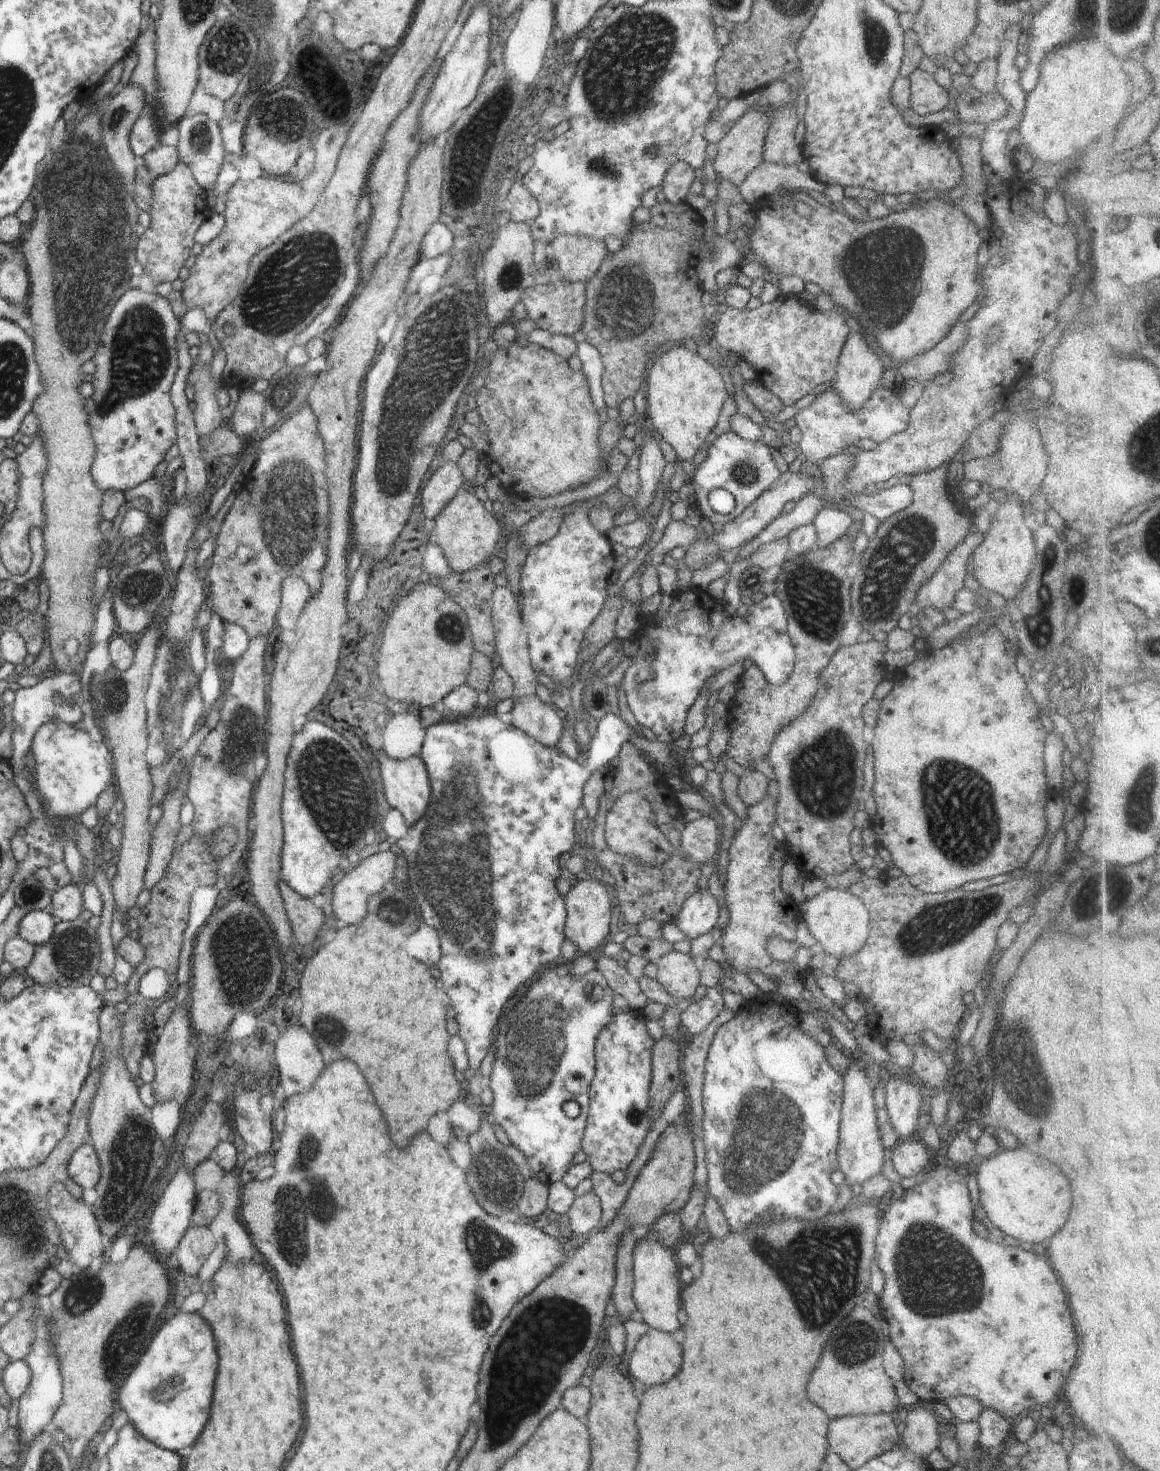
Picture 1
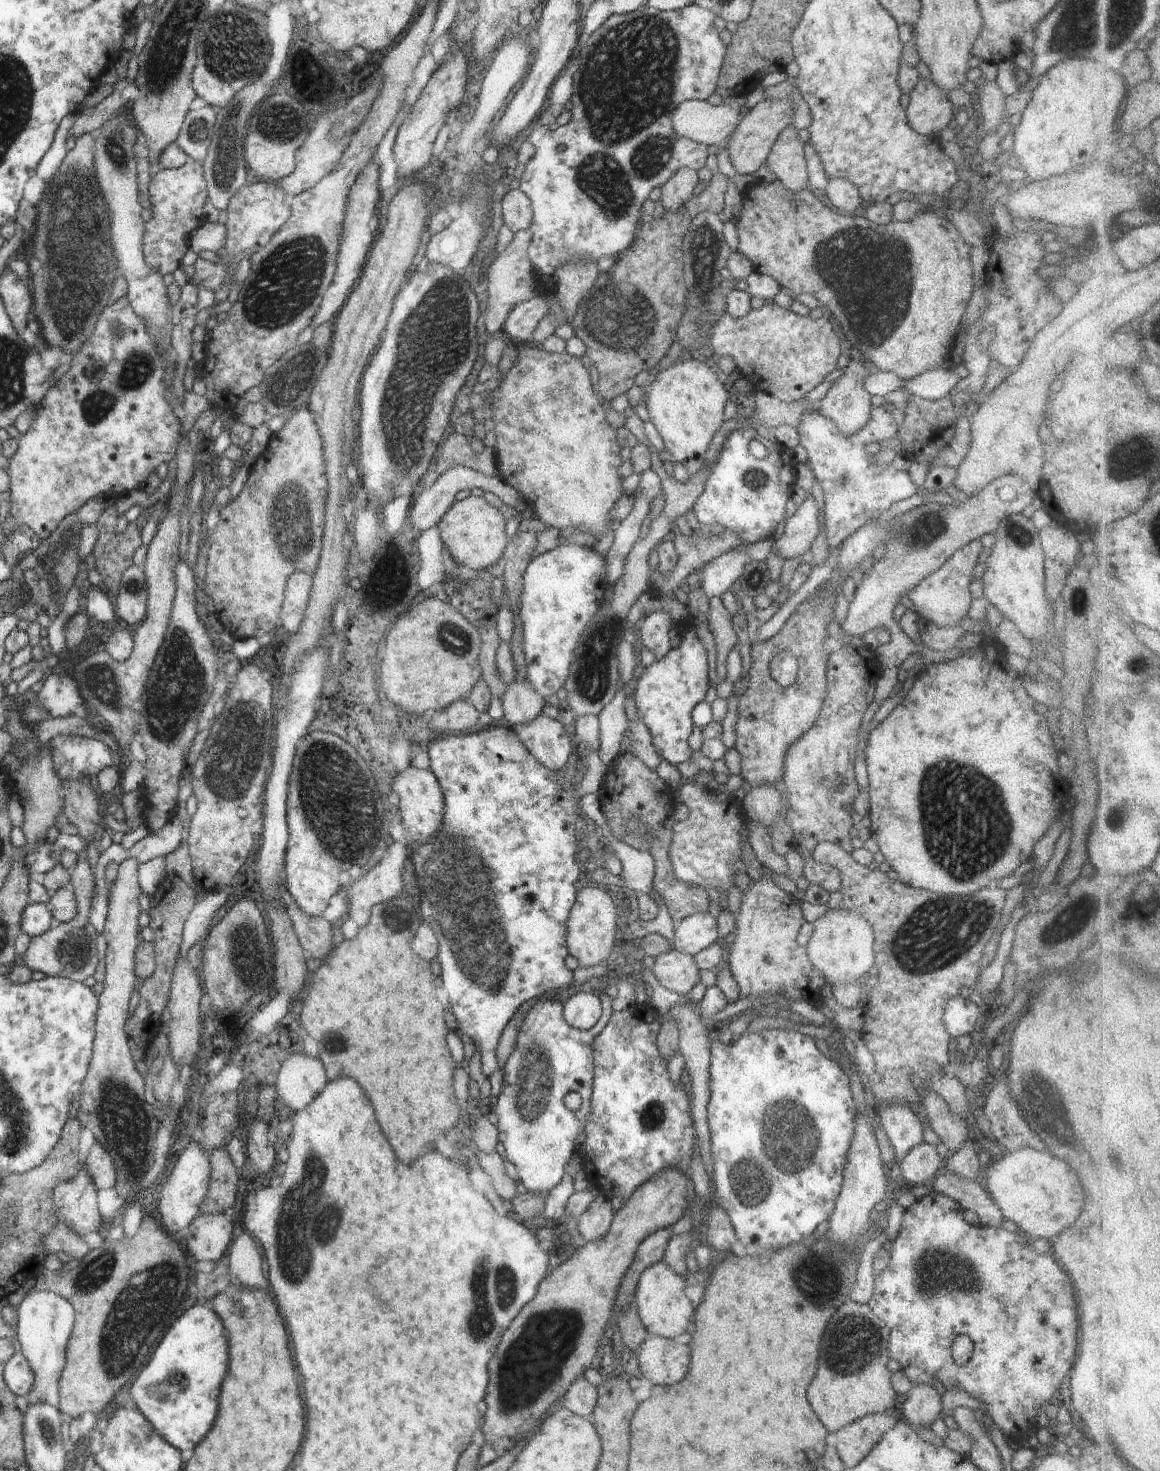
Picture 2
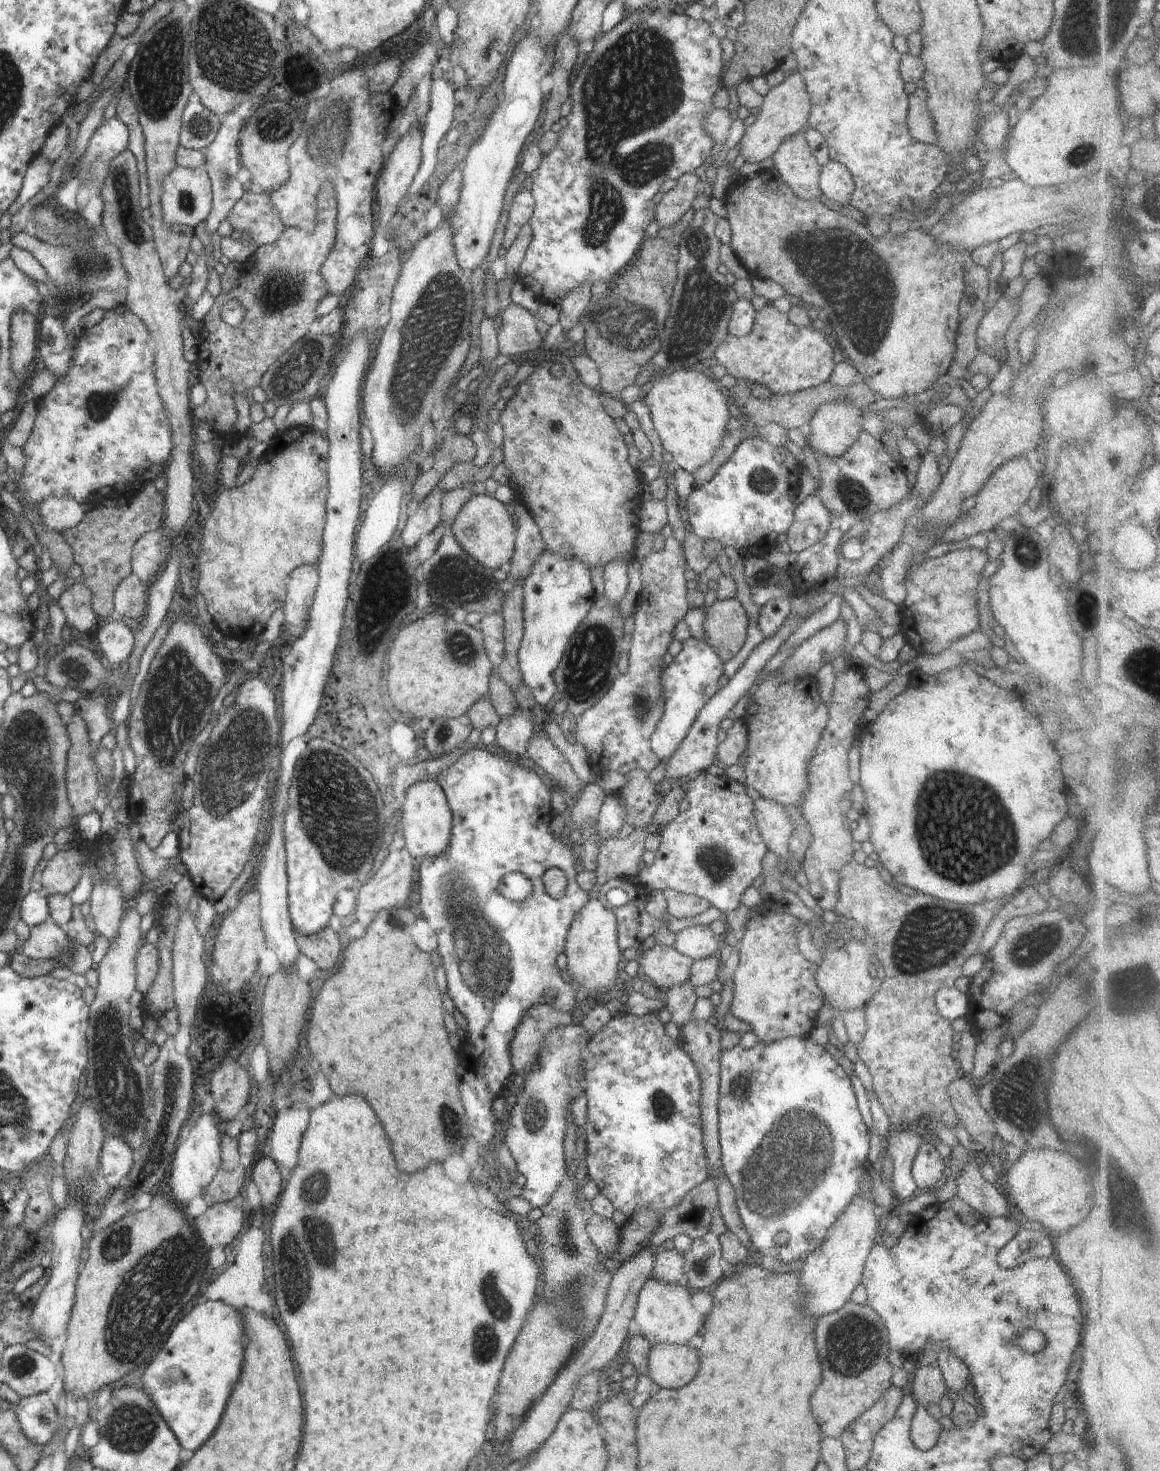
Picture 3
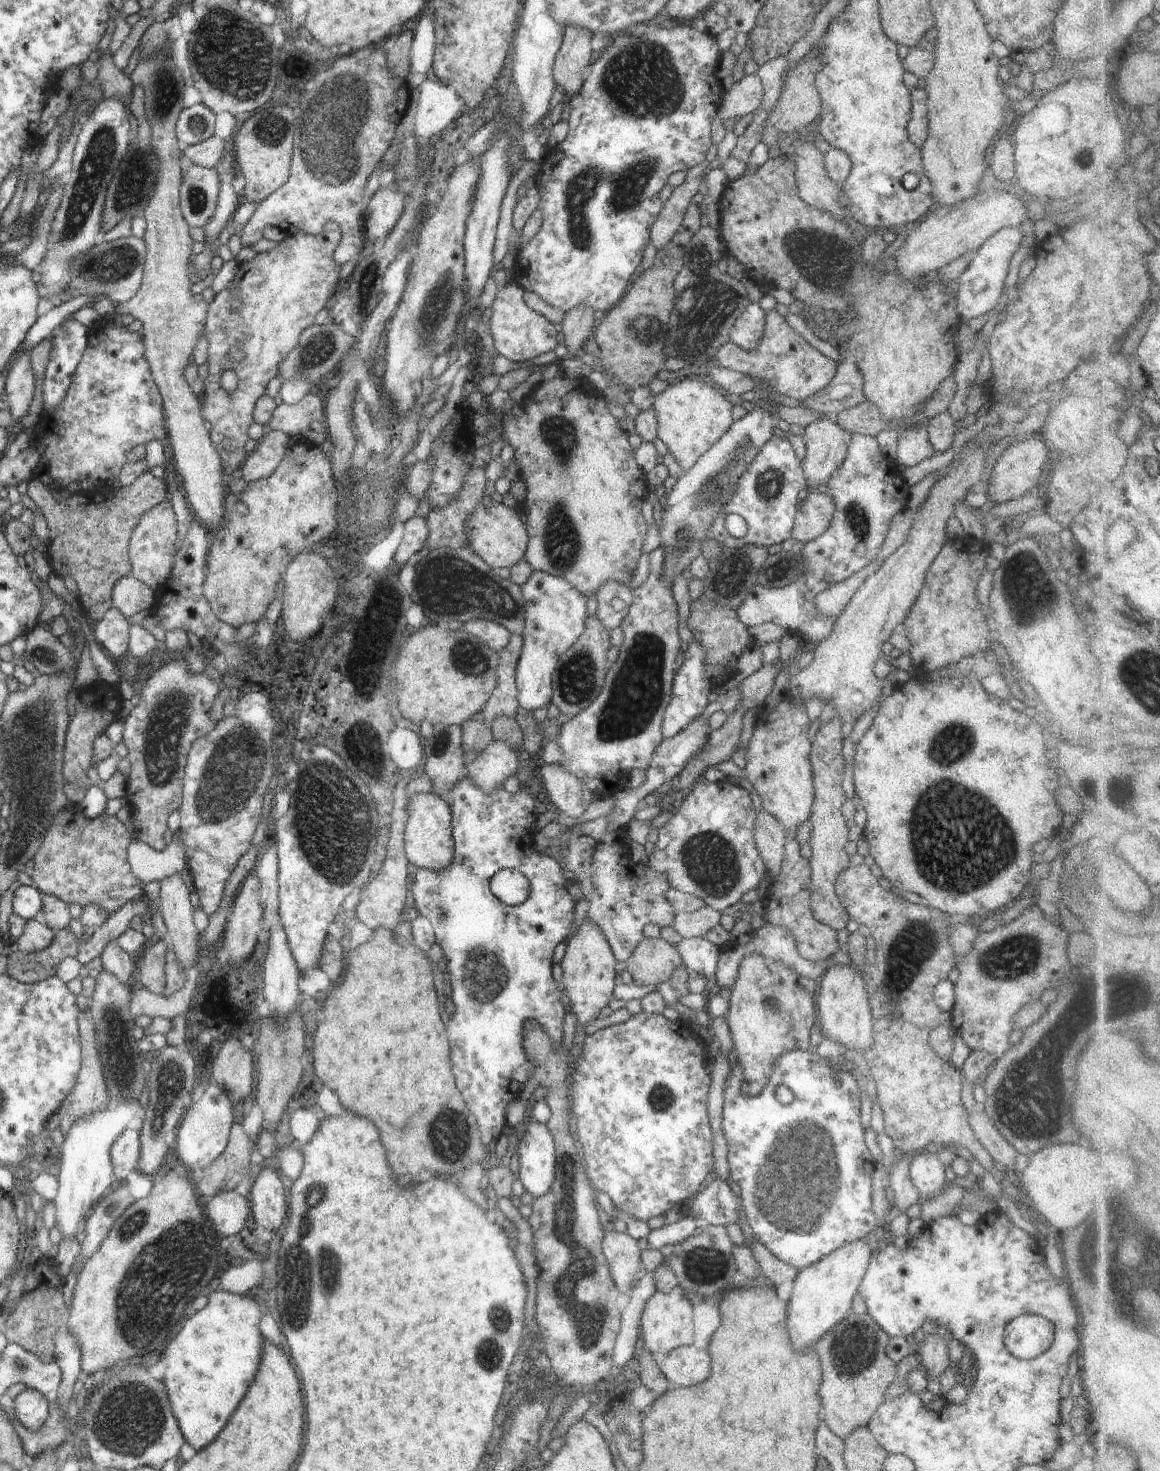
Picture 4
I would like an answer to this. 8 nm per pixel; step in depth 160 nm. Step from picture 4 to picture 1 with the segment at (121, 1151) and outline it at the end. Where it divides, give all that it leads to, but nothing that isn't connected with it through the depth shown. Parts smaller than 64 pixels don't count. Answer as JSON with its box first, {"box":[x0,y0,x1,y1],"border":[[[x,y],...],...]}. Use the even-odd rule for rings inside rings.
{"box":[67,1144,102,1188],"border":[[[91,1144],[79,1146],[72,1153],[68,1161],[67,1173],[80,1188],[95,1188],[102,1176],[102,1168]]]}

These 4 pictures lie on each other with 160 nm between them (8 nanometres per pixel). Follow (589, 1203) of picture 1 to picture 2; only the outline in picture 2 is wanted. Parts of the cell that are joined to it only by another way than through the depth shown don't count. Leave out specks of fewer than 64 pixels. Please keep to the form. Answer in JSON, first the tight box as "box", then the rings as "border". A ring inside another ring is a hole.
{"box":[577,1194,613,1242],"border":[[[600,1194],[580,1216],[577,1216],[578,1232],[587,1242],[599,1239],[608,1232],[613,1216],[611,1199]]]}

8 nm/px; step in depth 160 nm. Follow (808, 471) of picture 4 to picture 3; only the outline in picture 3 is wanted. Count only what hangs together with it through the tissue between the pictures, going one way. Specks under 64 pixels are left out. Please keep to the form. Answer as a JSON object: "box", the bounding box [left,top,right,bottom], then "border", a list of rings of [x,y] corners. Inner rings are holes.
{"box":[805,401,863,455],"border":[[[848,401],[820,406],[805,428],[807,440],[821,455],[843,455],[863,430],[863,414]]]}

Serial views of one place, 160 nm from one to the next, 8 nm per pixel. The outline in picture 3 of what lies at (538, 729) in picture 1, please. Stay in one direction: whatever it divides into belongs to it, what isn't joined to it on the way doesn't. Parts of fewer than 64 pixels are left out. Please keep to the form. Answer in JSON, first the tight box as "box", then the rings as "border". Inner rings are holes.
{"box":[526,731,583,800],"border":[[[545,731],[533,733],[531,739],[526,745],[526,754],[532,758],[546,774],[550,774],[566,796],[570,794],[578,800],[583,788],[580,779],[572,769],[568,759],[562,755],[562,752],[550,741]]]}

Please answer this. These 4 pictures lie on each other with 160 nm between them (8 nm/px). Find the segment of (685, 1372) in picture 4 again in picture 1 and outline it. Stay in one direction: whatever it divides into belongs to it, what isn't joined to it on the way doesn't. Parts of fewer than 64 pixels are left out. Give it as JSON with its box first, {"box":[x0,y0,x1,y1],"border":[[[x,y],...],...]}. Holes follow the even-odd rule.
{"box":[622,1328,682,1386],"border":[[[650,1328],[638,1340],[636,1348],[622,1363],[630,1379],[638,1379],[646,1386],[666,1384],[676,1376],[682,1364],[682,1350],[670,1334]]]}

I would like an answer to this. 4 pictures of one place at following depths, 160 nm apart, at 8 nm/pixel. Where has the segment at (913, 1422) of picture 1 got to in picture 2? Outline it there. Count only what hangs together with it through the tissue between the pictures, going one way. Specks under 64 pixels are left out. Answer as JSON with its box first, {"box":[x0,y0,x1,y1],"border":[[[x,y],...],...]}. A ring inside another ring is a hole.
{"box":[899,1385,942,1430],"border":[[[913,1385],[902,1404],[899,1417],[915,1430],[930,1429],[931,1424],[942,1415],[941,1396],[933,1385]]]}

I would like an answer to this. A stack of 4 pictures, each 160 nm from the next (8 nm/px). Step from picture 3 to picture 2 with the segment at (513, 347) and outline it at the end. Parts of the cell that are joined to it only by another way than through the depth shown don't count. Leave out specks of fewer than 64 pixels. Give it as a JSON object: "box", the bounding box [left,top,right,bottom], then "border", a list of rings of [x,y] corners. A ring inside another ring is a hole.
{"box":[503,293,549,346],"border":[[[538,293],[529,301],[518,303],[510,311],[503,330],[512,336],[518,346],[532,345],[535,343],[532,333],[548,312],[549,306],[545,298]]]}

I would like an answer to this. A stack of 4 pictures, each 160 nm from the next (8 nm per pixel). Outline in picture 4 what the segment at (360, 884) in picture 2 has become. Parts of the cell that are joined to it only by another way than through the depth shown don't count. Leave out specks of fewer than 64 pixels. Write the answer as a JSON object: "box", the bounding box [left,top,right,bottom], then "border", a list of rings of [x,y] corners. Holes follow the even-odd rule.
{"box":[358,820,410,930],"border":[[[400,820],[400,822],[393,822],[390,826],[390,832],[388,835],[389,843],[386,844],[386,850],[384,853],[384,860],[380,862],[380,874],[368,884],[366,888],[366,898],[360,900],[360,906],[358,906],[358,918],[362,920],[362,924],[366,924],[368,928],[376,930],[376,928],[386,927],[394,928],[399,923],[400,916],[406,911],[405,902],[409,896],[410,879],[408,873],[409,860],[405,855],[404,848],[404,833],[406,820]]]}

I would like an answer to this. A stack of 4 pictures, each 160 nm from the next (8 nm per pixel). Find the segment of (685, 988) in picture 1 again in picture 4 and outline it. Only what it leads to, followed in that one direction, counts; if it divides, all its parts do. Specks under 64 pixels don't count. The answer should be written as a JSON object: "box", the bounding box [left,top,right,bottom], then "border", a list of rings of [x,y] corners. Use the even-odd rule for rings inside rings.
{"box":[626,937,683,987],"border":[[[644,937],[626,961],[626,966],[633,980],[658,987],[683,966],[683,960],[677,948],[662,937]]]}

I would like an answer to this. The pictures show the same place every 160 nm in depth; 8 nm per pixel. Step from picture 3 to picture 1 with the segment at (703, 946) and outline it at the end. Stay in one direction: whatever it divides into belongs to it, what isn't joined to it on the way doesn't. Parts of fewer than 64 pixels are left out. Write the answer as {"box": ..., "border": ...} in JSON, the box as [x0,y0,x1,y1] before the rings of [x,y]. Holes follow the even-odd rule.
{"box":[675,884,719,939],"border":[[[704,884],[702,889],[694,892],[693,895],[686,898],[680,910],[678,919],[675,924],[679,926],[680,930],[688,936],[688,939],[696,939],[701,935],[713,931],[716,928],[719,917],[719,905],[715,897],[707,890]]]}

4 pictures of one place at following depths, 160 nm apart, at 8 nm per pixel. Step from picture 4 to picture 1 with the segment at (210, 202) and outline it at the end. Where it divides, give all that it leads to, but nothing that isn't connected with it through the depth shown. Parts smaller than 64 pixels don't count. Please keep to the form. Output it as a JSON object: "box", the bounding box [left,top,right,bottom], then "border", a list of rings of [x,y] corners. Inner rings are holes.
{"box":[136,163,213,285],"border":[[[179,163],[172,172],[154,178],[151,191],[153,194],[152,208],[149,212],[151,223],[137,240],[136,258],[141,273],[152,278],[155,285],[172,282],[185,266],[186,259],[191,255],[194,246],[194,235],[198,227],[213,211],[207,205],[206,190],[194,178],[186,164]]]}

